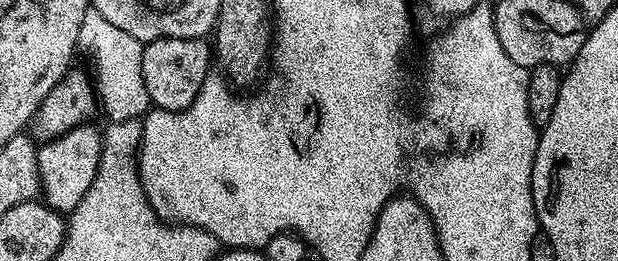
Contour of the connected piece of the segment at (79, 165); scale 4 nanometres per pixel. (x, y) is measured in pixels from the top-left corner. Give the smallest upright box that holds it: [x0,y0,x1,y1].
[35,123,103,214]

